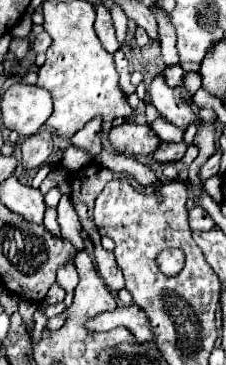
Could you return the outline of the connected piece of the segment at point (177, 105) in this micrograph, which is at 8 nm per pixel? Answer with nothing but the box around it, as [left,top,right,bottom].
[149,76,197,132]

